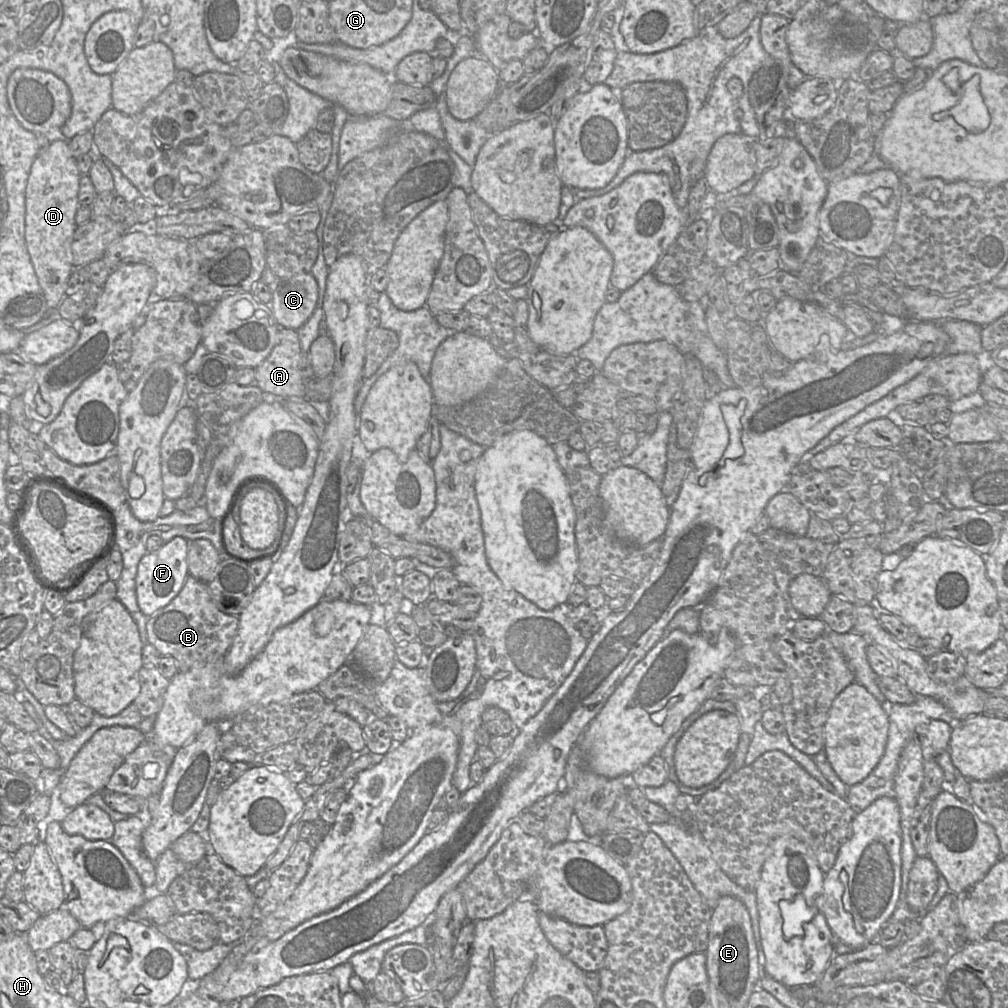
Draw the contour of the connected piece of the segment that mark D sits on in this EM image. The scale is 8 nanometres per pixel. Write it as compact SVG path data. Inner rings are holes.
M53 135L47 150L38 154L34 159L26 185L25 242L39 285L49 308L57 308L66 295L65 291L68 280L74 271L71 244L77 228L75 215L79 207L78 191L80 176L76 159L69 150L68 140Z

